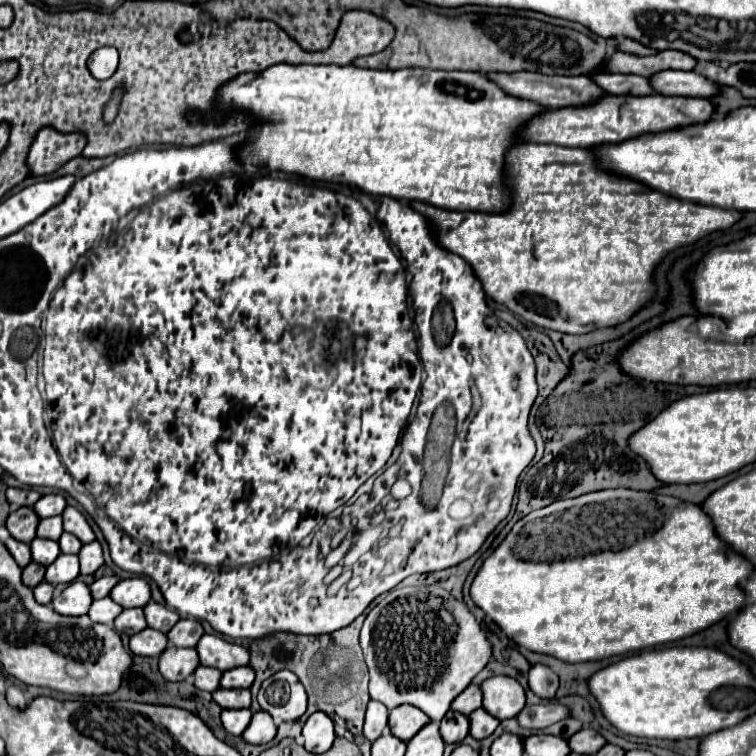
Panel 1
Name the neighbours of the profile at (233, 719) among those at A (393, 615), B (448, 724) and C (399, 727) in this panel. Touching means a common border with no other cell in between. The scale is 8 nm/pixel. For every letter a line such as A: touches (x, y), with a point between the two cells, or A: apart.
A: apart
B: apart
C: apart

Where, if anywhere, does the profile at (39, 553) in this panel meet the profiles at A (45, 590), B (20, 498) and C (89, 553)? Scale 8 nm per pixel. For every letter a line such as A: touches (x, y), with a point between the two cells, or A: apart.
A: apart
B: apart
C: apart

